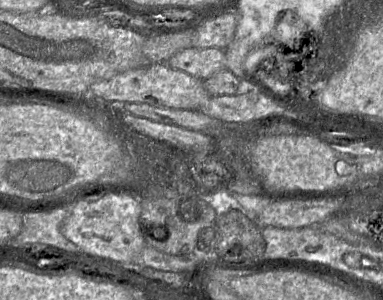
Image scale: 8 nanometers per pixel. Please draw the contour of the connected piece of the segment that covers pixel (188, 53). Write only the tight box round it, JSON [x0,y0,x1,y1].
[167,48,227,80]

